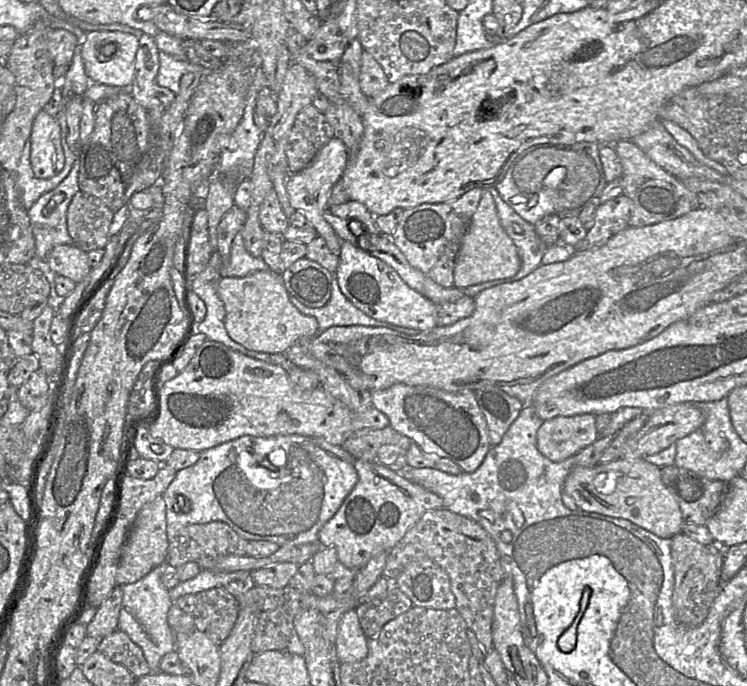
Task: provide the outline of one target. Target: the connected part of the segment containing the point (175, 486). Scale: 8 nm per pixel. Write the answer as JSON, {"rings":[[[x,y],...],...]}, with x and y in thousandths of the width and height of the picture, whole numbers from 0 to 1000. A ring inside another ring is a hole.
{"rings":[[[328,634],[268,659],[268,666],[264,673],[254,681],[236,688],[233,700],[217,720],[222,736],[222,774],[226,792],[244,770],[256,764],[273,764],[282,759],[296,759],[305,764],[328,787],[361,789],[373,796],[426,792],[428,773],[450,749],[462,726],[473,714],[479,701],[479,691],[473,678],[475,668],[469,660],[469,672],[458,671],[454,666],[431,656],[423,647],[423,643],[431,641],[423,641],[400,634],[373,634],[364,637]],[[372,653],[379,653],[387,660],[387,671],[379,681],[369,681],[361,672],[361,660]],[[396,669],[402,671],[404,676],[410,675],[410,679],[399,678],[395,673]]]}

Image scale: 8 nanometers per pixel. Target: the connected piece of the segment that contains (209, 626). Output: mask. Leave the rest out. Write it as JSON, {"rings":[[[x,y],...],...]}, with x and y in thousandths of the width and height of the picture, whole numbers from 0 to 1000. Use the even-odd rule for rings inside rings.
{"rings":[[[289,856],[262,866],[262,882],[257,897],[262,917],[289,940],[295,940],[311,920],[319,892],[317,873],[300,856]]]}

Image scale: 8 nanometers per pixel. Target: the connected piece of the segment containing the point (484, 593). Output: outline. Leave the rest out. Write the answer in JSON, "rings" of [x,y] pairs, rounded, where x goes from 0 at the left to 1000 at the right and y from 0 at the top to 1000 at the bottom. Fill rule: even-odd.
{"rings":[[[592,739],[565,751],[519,805],[511,840],[527,848],[552,818],[573,813],[601,840],[610,873],[609,888],[632,920],[648,952],[660,945],[659,908],[665,860],[676,841],[667,800],[659,783],[637,759]]]}

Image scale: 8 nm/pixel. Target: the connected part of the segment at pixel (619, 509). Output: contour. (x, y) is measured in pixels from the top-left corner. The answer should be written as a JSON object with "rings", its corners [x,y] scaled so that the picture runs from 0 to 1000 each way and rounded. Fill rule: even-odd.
{"rings":[[[827,668],[793,681],[767,682],[754,717],[768,729],[774,742],[838,757],[885,784],[900,784],[917,765],[905,727],[886,701],[885,681],[863,668]]]}

